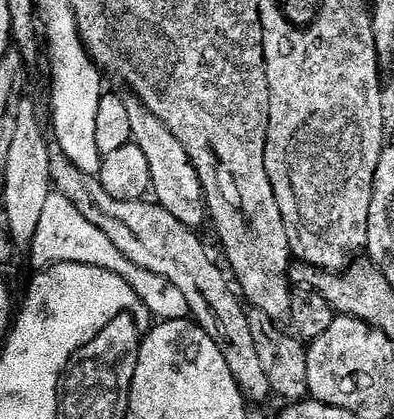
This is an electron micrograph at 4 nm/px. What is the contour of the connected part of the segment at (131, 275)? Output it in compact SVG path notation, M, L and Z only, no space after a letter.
M52 193L44 205L44 213L40 213L38 229L33 236L34 259L39 268L45 269L54 266L55 263L80 263L92 265L96 268L108 269L129 281L135 296L142 299L145 305L161 320L183 319L189 316L187 299L175 295L169 283L151 271L140 269L136 264L128 261L126 257L108 237L92 225L73 203L57 193Z

